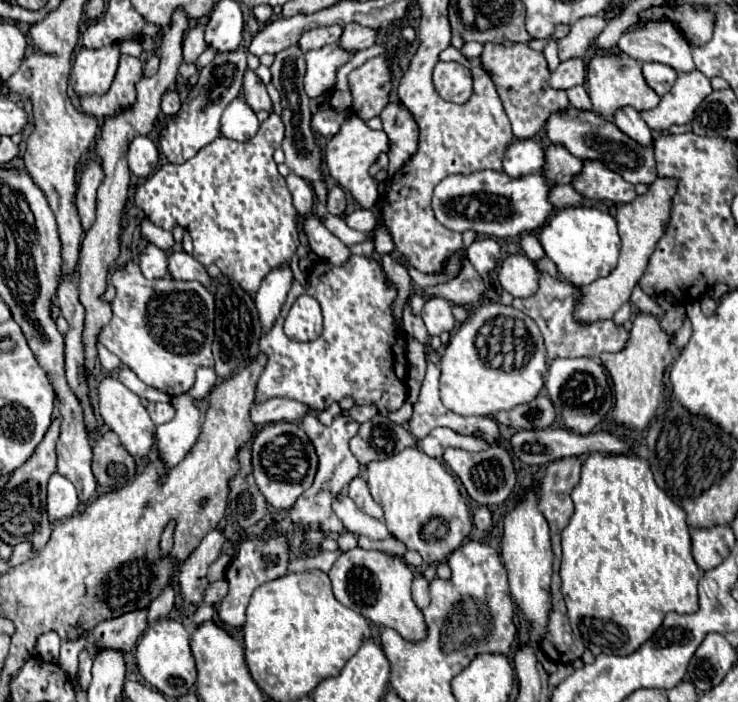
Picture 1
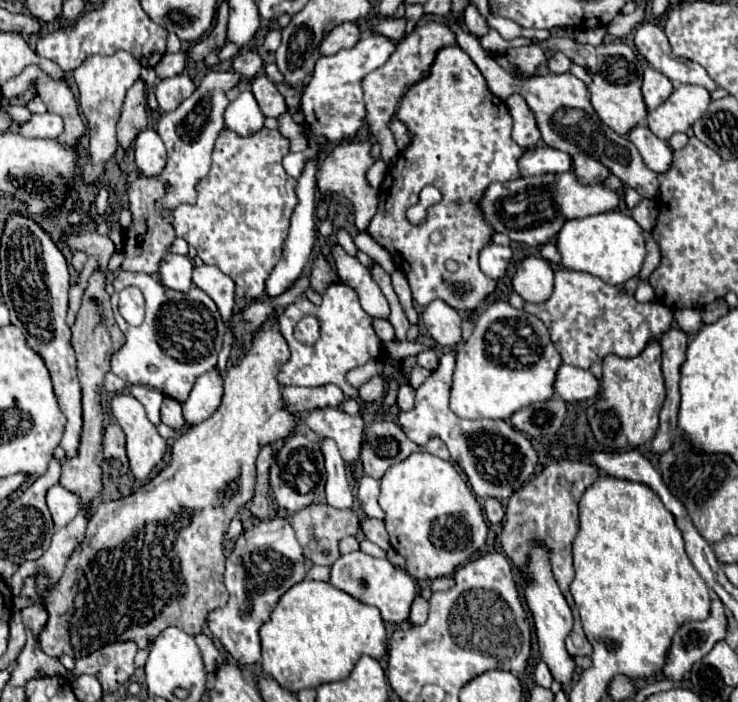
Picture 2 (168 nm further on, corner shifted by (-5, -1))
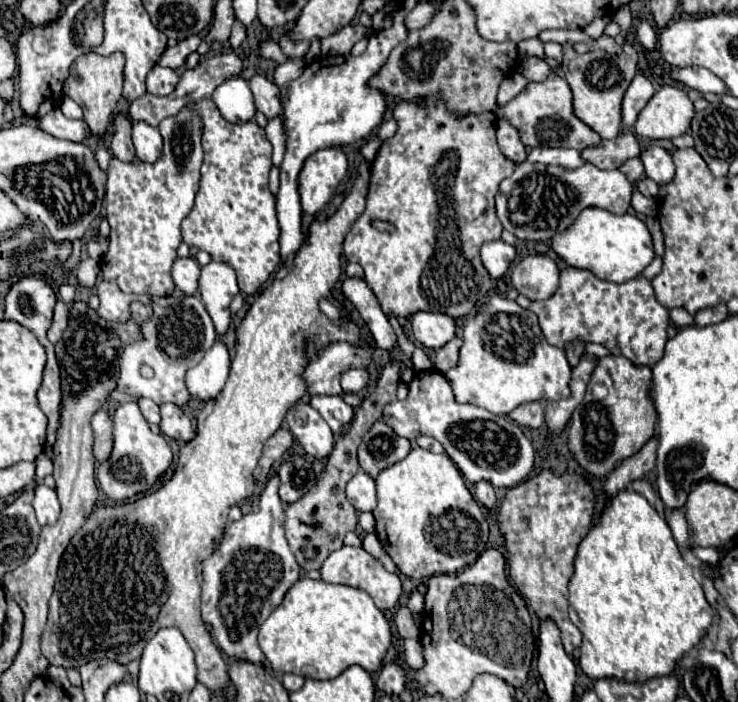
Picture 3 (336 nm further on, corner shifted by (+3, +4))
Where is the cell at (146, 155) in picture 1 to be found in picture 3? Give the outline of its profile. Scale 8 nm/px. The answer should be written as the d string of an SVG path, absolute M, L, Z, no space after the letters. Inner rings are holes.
M137 121L137 123L133 123L133 145L135 145L137 157L141 161L153 163L161 155L163 139L161 139L161 133L157 127L153 127L145 121Z

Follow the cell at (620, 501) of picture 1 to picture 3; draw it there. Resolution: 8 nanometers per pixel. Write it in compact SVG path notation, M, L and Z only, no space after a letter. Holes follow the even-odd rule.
M625 491L613 499L613 505L609 505L609 509L605 509L605 513L601 515L601 521L587 533L587 537L579 545L579 553L577 553L577 561L575 561L575 573L573 573L571 583L569 583L569 617L571 617L573 625L577 625L577 629L583 633L579 665L581 665L585 675L589 675L591 679L617 677L621 681L633 681L633 679L635 681L647 681L649 677L669 675L675 671L677 661L683 659L687 653L691 653L695 649L695 645L701 641L701 637L707 633L707 629L711 627L711 623L715 619L715 609L707 603L703 589L701 589L701 583L695 577L693 567L689 567L683 561L667 521L659 517L659 513L651 507L651 503L643 495L639 495L635 491Z

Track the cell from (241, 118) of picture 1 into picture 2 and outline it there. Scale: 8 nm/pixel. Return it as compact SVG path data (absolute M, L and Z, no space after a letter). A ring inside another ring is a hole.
M243 90L225 110L225 126L239 136L257 134L263 128L263 118L251 90Z

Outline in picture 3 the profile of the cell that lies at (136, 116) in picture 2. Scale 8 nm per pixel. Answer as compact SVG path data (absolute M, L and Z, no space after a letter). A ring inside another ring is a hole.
M119 115L113 125L111 151L119 161L125 161L125 163L135 159L135 149L131 143L131 121L125 115Z

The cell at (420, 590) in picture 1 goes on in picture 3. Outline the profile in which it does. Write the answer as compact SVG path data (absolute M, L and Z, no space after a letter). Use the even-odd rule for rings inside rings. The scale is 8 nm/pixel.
M399 607L399 611L395 613L395 625L397 625L397 631L403 639L413 639L413 637L419 637L419 629L413 621L413 615L407 607Z

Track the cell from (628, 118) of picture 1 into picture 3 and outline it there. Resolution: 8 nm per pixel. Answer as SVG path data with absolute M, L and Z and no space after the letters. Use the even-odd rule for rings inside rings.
M649 147L641 153L643 165L645 165L645 175L653 179L657 185L667 185L671 183L675 175L675 165L671 159L671 153L661 149L661 147Z

